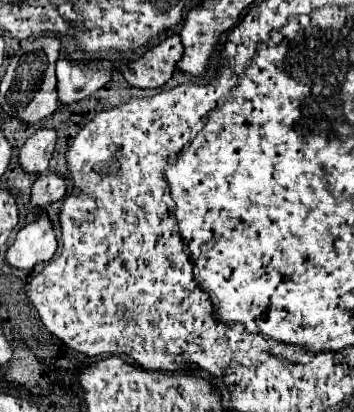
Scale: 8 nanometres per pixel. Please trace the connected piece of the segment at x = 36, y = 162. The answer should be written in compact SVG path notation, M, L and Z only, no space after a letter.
M40 128L36 130L20 150L20 166L26 172L44 172L48 160L56 146L56 130Z

